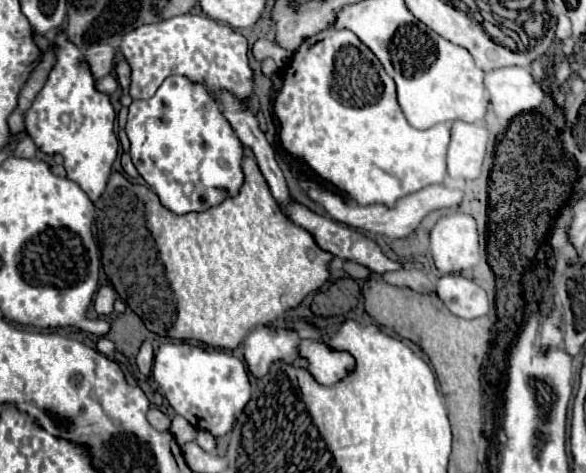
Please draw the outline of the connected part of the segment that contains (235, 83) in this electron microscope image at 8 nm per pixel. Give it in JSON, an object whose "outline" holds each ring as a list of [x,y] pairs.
{"outline":[[[173,16],[159,24],[145,24],[123,36],[119,50],[131,66],[131,98],[151,98],[161,82],[171,74],[187,76],[193,82],[203,82],[211,94],[225,88],[239,98],[253,92],[253,72],[249,68],[247,40],[229,26],[217,24],[205,16]]]}

